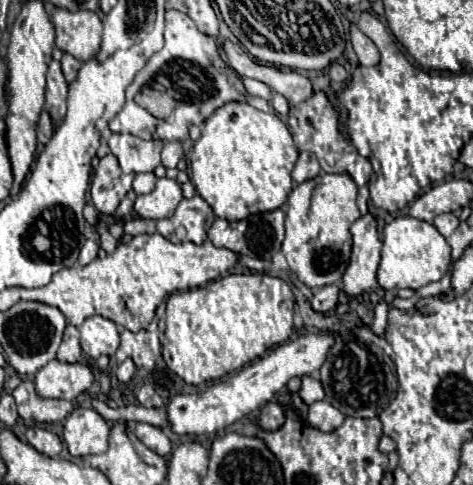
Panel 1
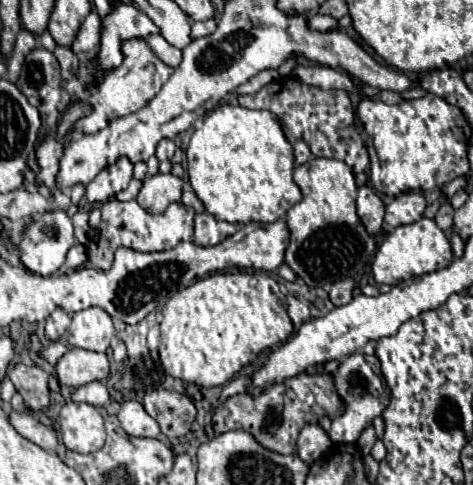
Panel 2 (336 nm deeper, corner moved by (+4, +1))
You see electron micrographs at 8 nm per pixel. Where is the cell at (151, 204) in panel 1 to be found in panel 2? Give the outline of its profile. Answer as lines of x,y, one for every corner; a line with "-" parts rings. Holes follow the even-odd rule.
158,173
154,177
146,177
142,181
142,189
138,193
138,205
148,213
162,213
170,203
180,201
182,195
182,179
172,173

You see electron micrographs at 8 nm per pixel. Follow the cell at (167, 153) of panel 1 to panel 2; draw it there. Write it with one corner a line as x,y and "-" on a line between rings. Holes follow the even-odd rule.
164,139
158,147
156,147
156,157
158,157
158,161
166,161
166,159
170,159
170,155
174,153
174,141
170,141
170,139

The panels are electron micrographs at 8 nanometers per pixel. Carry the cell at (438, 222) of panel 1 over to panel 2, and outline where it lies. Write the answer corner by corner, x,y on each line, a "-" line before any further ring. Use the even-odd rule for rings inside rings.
446,203
446,205
442,205
442,207
438,209
434,221
436,221
436,225
438,225
442,231
448,231
448,229
452,227
452,217
454,217
454,209
452,209
450,203

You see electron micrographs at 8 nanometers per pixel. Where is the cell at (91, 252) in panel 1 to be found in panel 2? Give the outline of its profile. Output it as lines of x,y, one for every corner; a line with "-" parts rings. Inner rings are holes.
76,243
76,245
72,245
70,247
70,251
68,251
68,255
66,255
66,265
70,267
70,269
76,269
76,267
80,267
82,263
86,263
86,249
84,249
84,245
82,243

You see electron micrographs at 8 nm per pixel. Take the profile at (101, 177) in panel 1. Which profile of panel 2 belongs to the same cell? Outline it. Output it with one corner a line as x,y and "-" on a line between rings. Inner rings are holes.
108,171
98,173
96,179
86,185
86,199
88,199
90,203
104,203
104,201
108,201
108,199
114,199
114,189
112,189
112,185
110,185

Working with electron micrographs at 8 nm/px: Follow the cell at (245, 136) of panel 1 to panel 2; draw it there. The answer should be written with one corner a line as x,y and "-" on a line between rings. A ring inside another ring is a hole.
220,105
204,117
200,129
194,131
186,149
187,174
192,189
204,203
206,211
218,221
226,223
274,223
284,219
286,211
302,199
298,185
292,179
294,155
292,145
286,141
278,119
270,111
252,111
242,105

